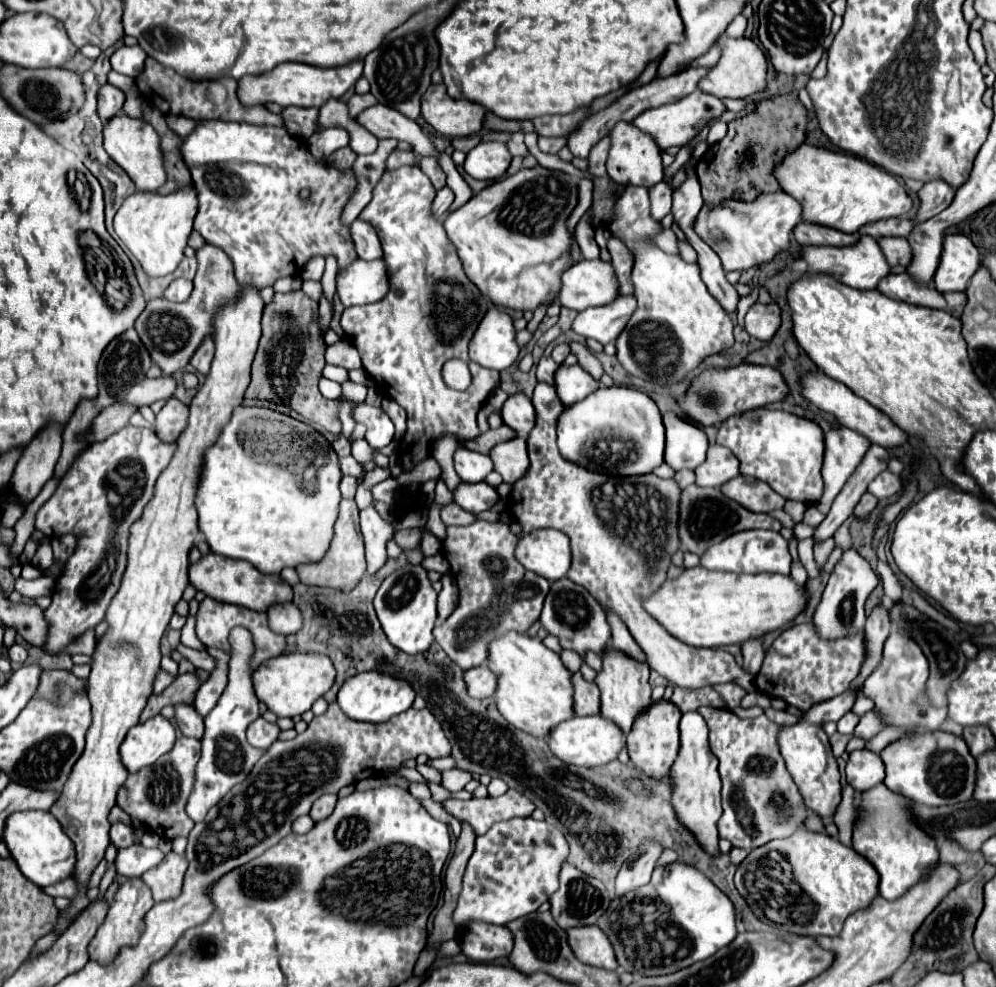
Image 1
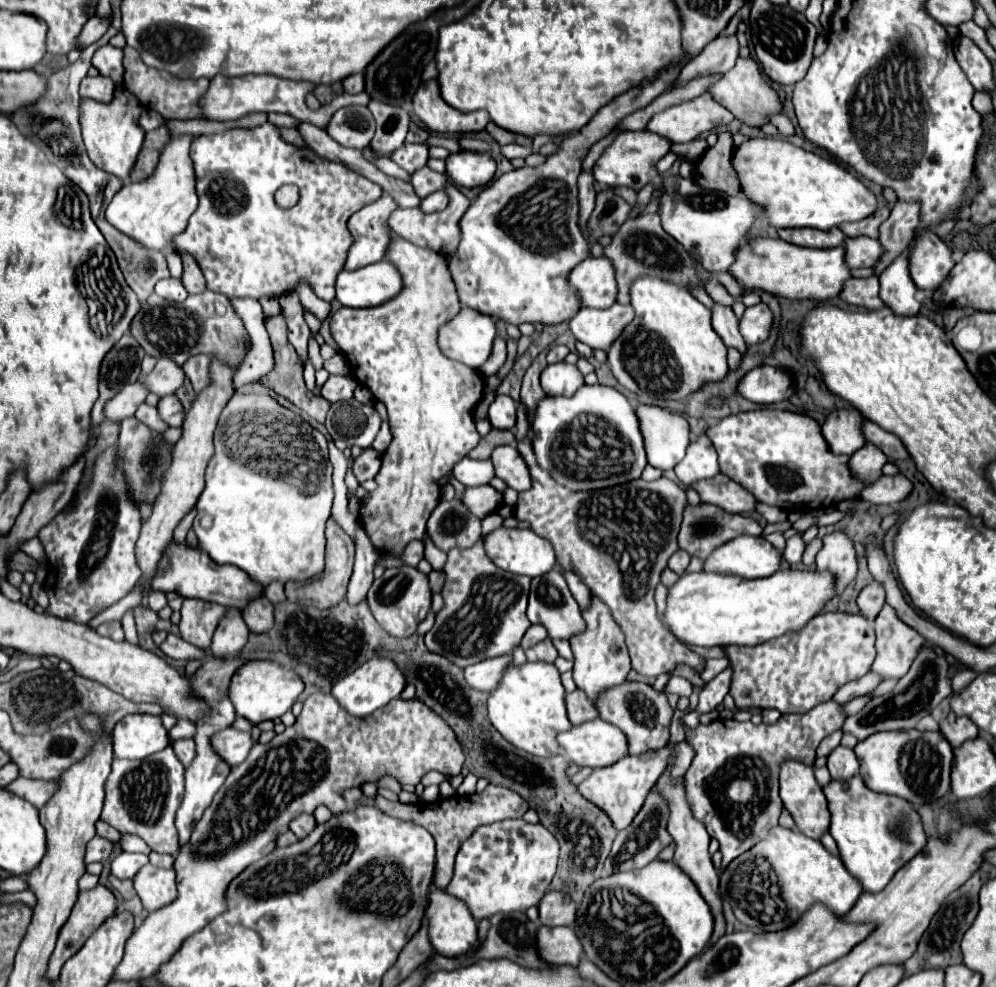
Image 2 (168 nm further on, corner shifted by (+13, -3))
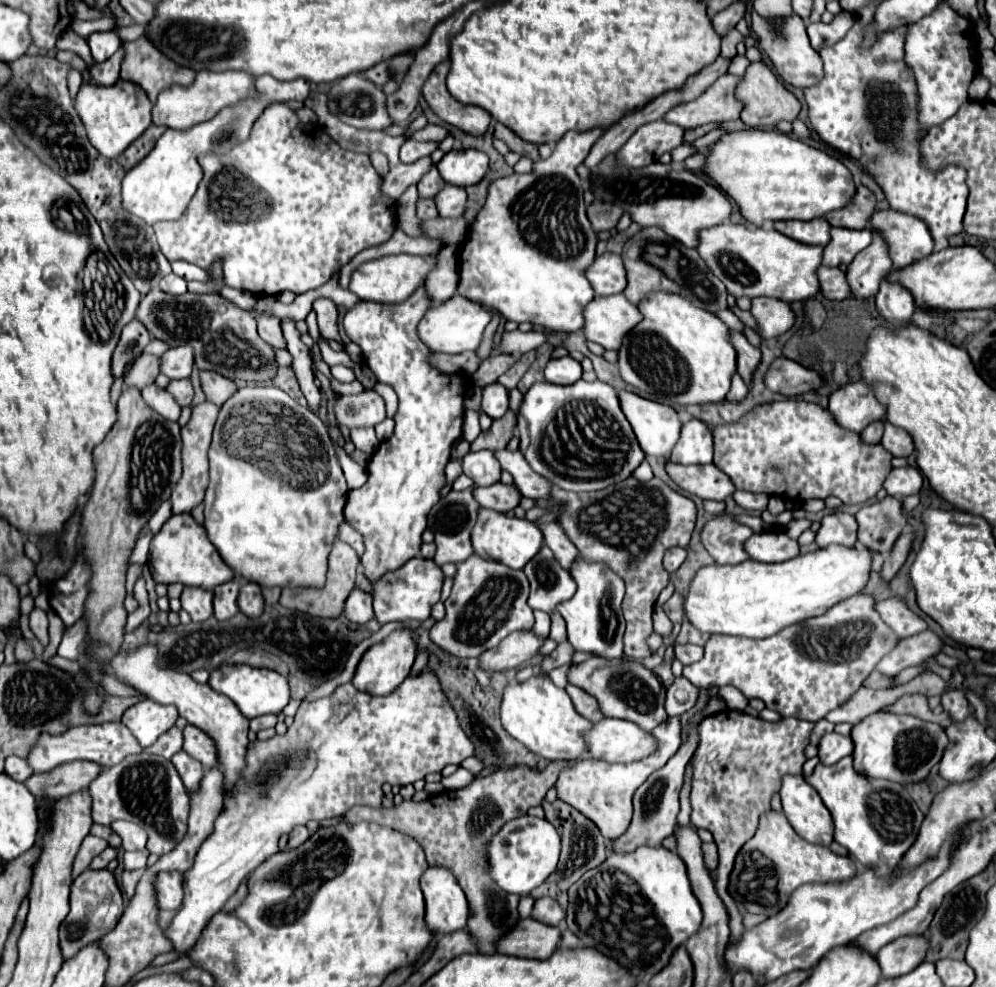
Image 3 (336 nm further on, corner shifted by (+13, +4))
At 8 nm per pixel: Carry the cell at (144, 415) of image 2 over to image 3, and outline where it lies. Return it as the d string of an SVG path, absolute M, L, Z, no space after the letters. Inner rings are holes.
M152 383L152 385L148 385L148 387L142 389L142 397L164 419L178 421L178 417L180 417L180 405L174 401L174 397L166 389L160 389L158 385Z

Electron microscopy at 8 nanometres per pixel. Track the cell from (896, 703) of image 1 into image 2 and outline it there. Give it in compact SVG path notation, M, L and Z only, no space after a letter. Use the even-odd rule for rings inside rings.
M884 604L876 622L876 660L872 670L884 680L902 678L914 658L918 648L926 642L914 628L904 624L890 604Z

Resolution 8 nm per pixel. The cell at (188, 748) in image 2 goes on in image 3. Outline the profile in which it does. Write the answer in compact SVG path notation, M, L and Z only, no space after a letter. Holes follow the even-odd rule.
M184 751L176 753L172 757L172 763L186 787L188 793L194 793L198 787L200 787L200 781L204 777L204 771L202 771L202 765L198 765L198 761L194 761L190 755L186 755Z

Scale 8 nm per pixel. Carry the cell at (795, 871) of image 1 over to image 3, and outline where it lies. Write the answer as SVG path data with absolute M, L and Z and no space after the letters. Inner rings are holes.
M768 811L760 815L756 835L736 855L734 871L730 875L730 893L740 895L734 899L742 903L750 913L762 913L766 917L772 917L784 909L790 893L796 887L814 881L846 881L854 875L856 867L850 861L850 857L842 857L832 853L828 847L808 843L806 839L798 837L784 813Z

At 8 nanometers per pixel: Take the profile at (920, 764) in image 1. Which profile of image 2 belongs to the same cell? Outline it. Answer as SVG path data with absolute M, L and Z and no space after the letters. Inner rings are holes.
M878 732L858 742L854 752L860 760L860 776L874 792L894 794L912 804L930 804L950 792L954 752L940 732Z

